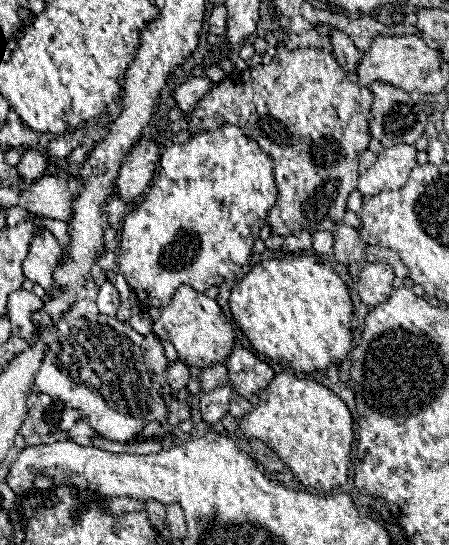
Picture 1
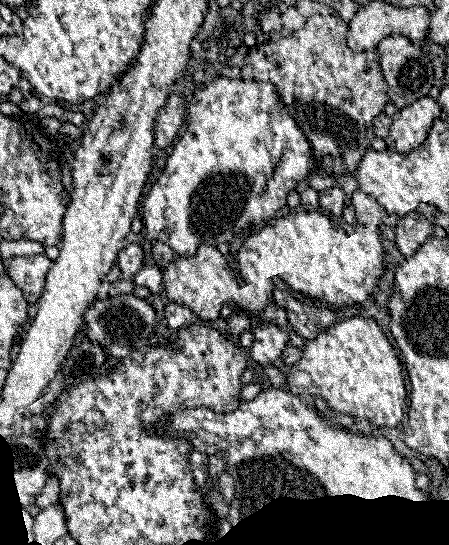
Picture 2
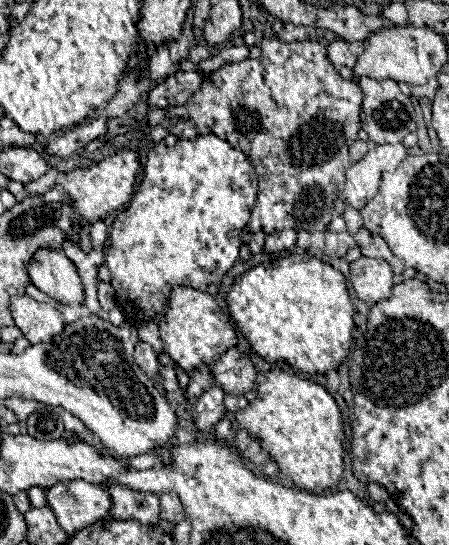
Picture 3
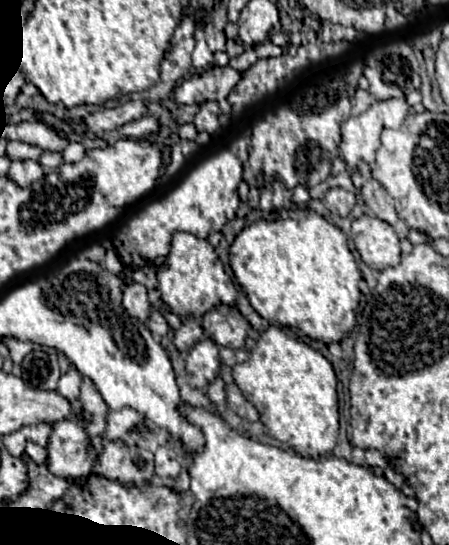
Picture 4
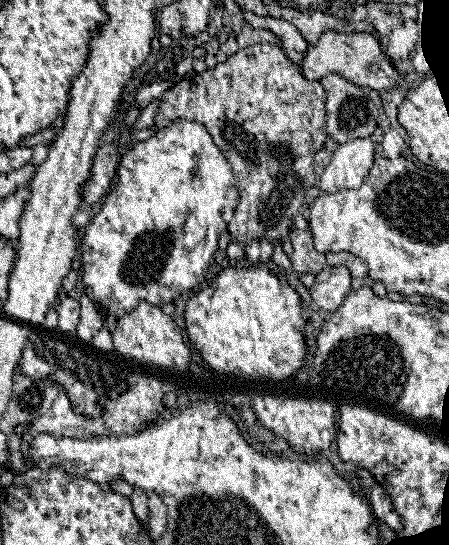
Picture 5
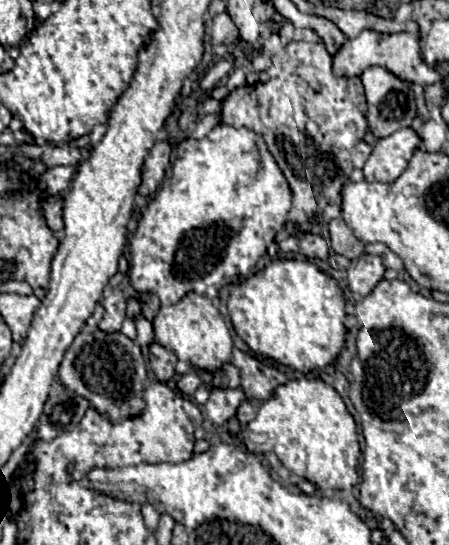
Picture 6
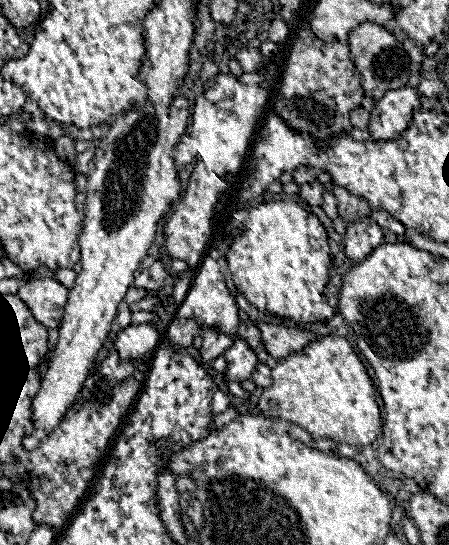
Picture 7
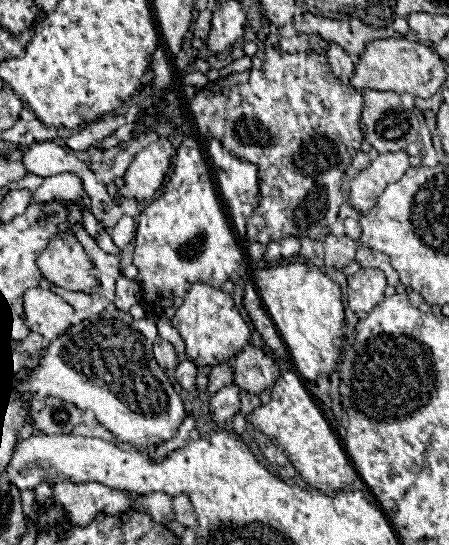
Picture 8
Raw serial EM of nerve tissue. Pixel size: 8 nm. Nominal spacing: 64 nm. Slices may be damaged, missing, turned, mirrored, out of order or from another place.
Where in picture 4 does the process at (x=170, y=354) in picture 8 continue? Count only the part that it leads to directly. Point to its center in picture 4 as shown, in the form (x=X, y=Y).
(x=134, y=299)

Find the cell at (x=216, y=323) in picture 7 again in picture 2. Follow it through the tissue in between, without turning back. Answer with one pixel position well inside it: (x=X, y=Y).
(x=204, y=282)

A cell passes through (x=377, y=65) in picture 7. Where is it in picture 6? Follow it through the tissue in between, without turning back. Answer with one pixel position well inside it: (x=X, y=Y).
(x=391, y=106)

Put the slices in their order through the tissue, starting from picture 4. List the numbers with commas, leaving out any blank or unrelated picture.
4, 3, 8, 1, 5, 6, 2, 7

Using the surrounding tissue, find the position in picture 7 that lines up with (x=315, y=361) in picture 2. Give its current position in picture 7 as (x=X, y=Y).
(x=286, y=383)

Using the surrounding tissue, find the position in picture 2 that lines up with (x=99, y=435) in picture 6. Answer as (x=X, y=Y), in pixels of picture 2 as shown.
(x=143, y=381)

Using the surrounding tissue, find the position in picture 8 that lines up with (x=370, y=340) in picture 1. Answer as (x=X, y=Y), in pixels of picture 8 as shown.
(x=356, y=346)

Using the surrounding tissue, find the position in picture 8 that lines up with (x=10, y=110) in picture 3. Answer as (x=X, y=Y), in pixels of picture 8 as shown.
(x=34, y=105)

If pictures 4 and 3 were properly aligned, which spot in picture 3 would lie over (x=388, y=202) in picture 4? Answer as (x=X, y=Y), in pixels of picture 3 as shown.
(x=384, y=241)

